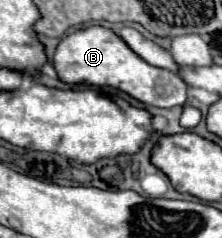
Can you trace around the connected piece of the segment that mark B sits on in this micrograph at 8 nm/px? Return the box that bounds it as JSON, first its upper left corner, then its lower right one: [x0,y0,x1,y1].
[53,26,187,108]

